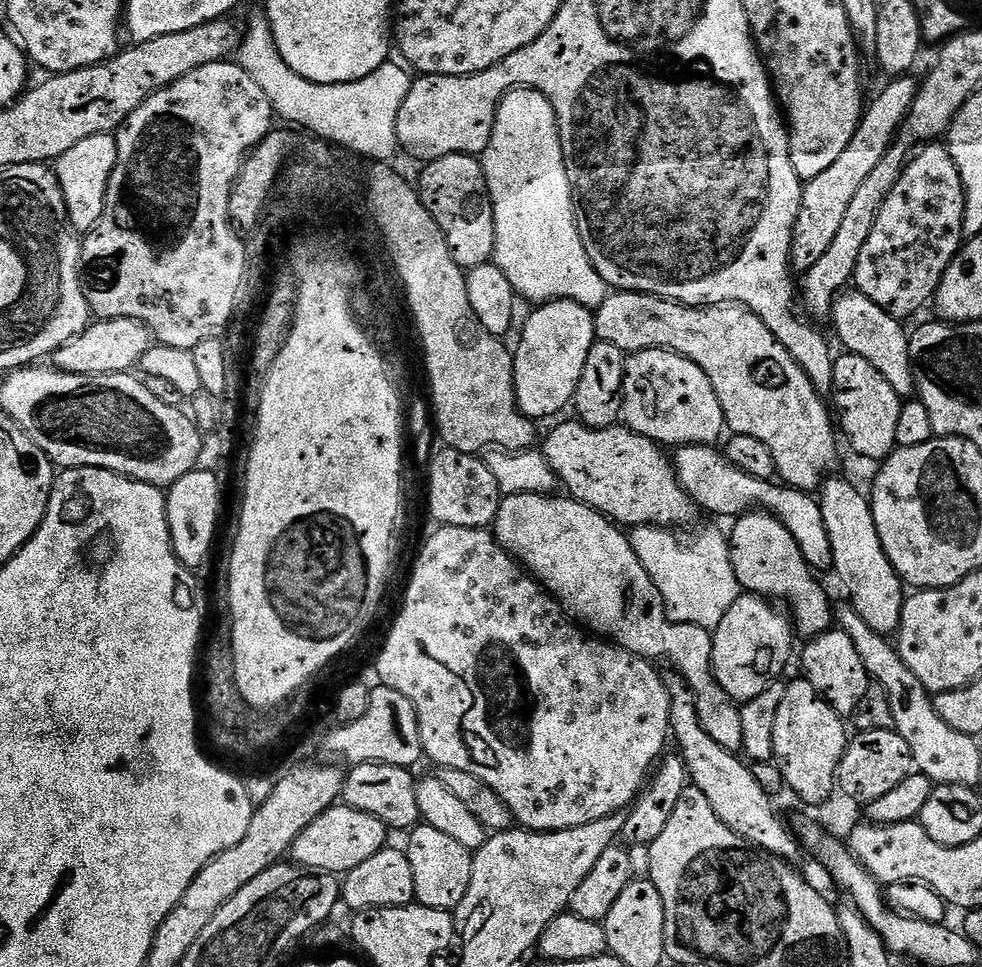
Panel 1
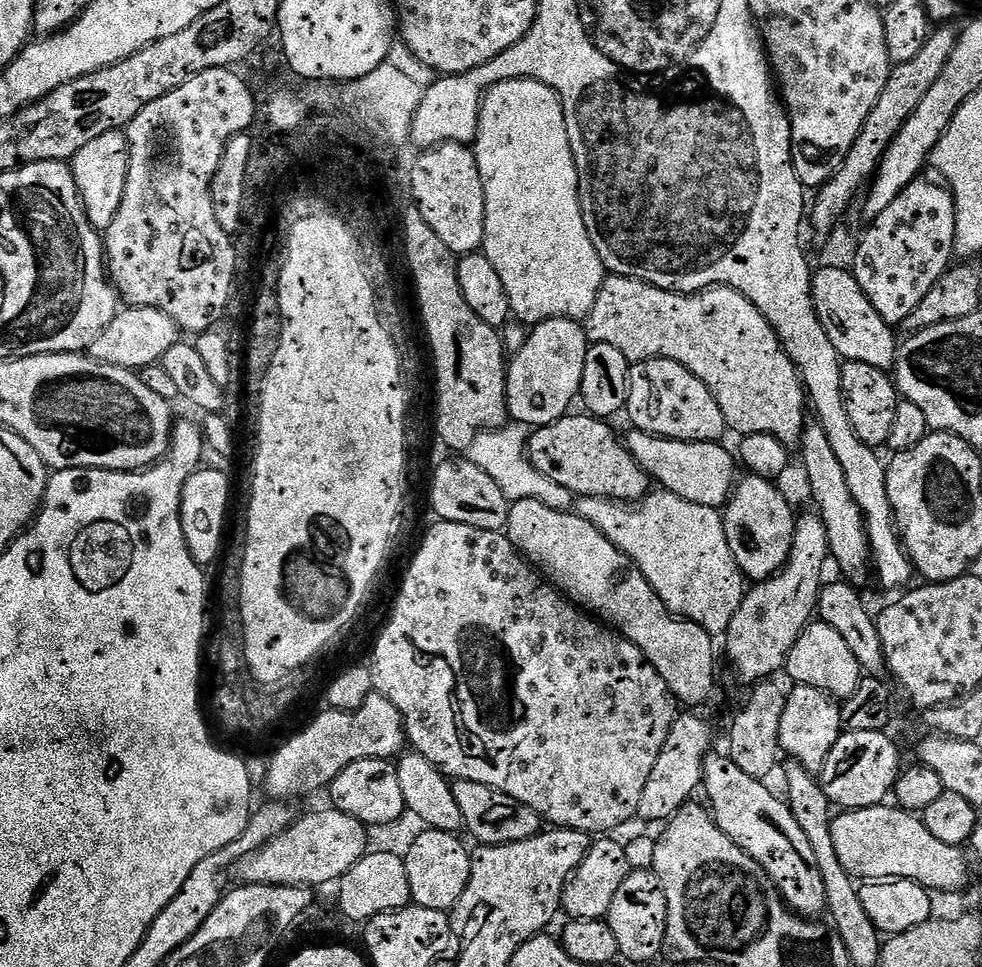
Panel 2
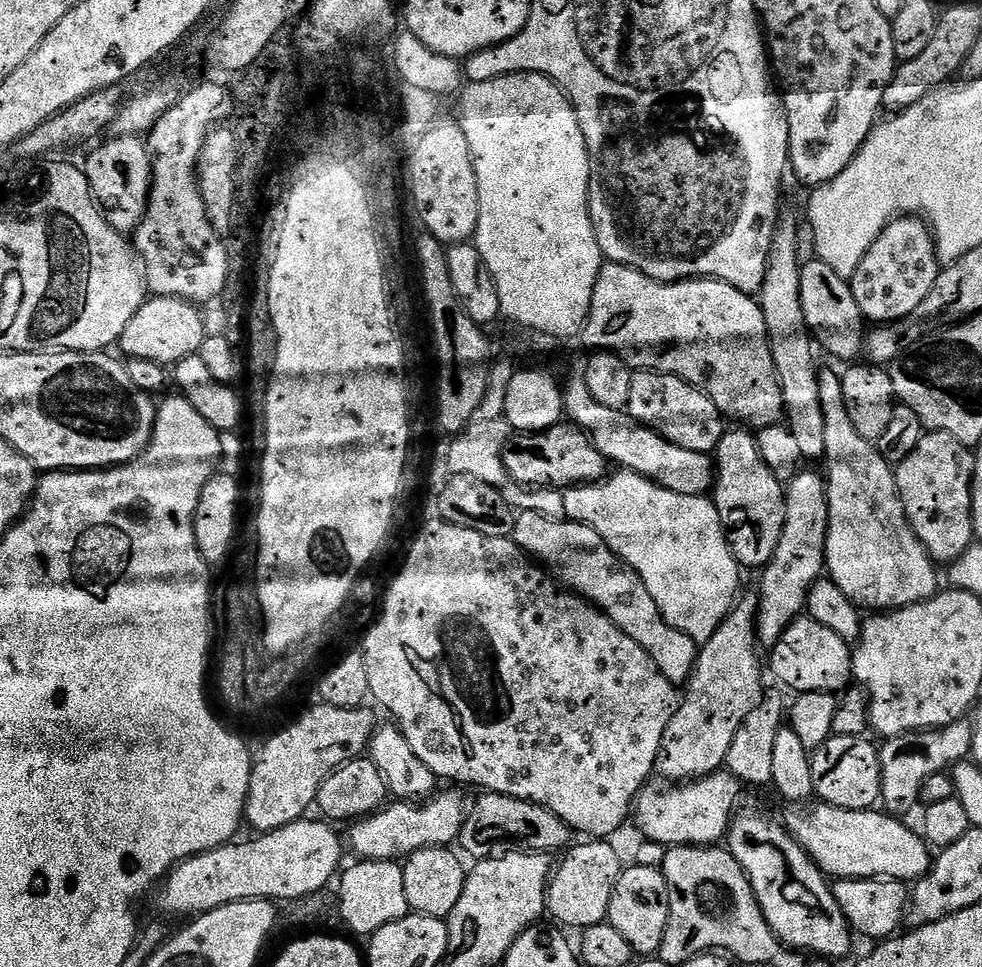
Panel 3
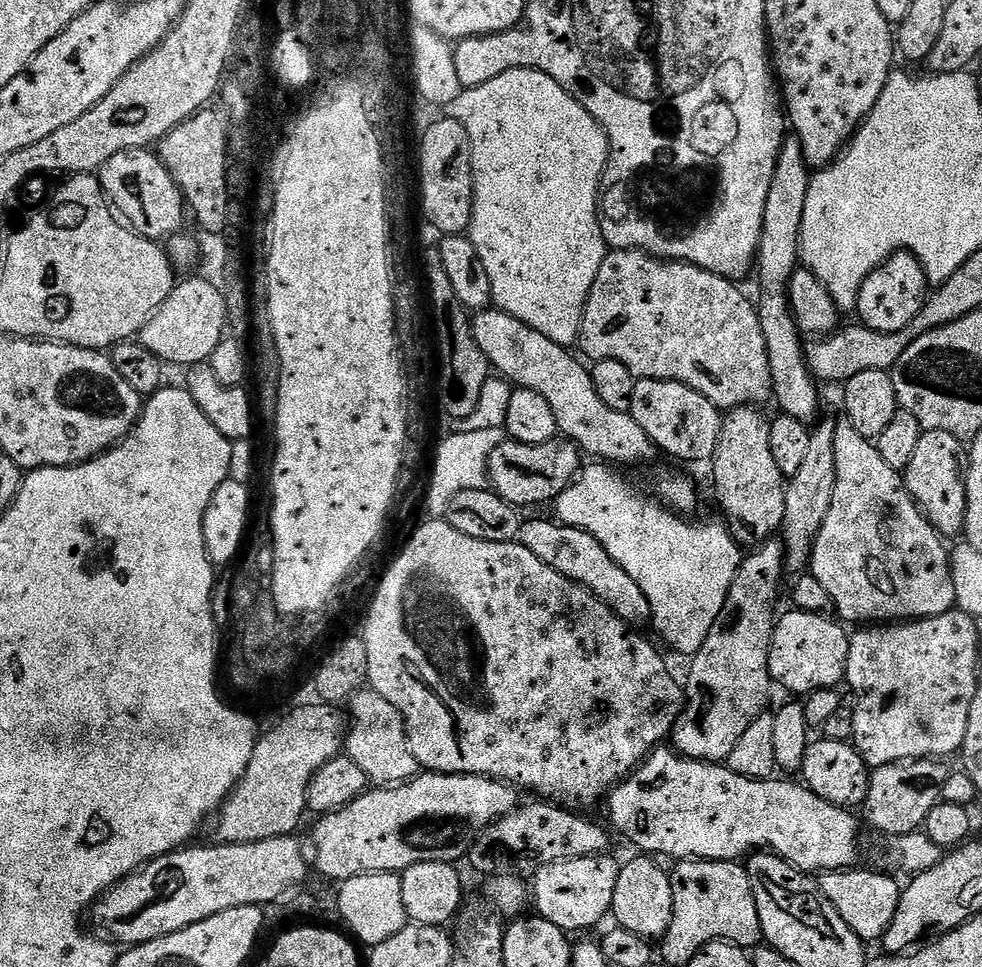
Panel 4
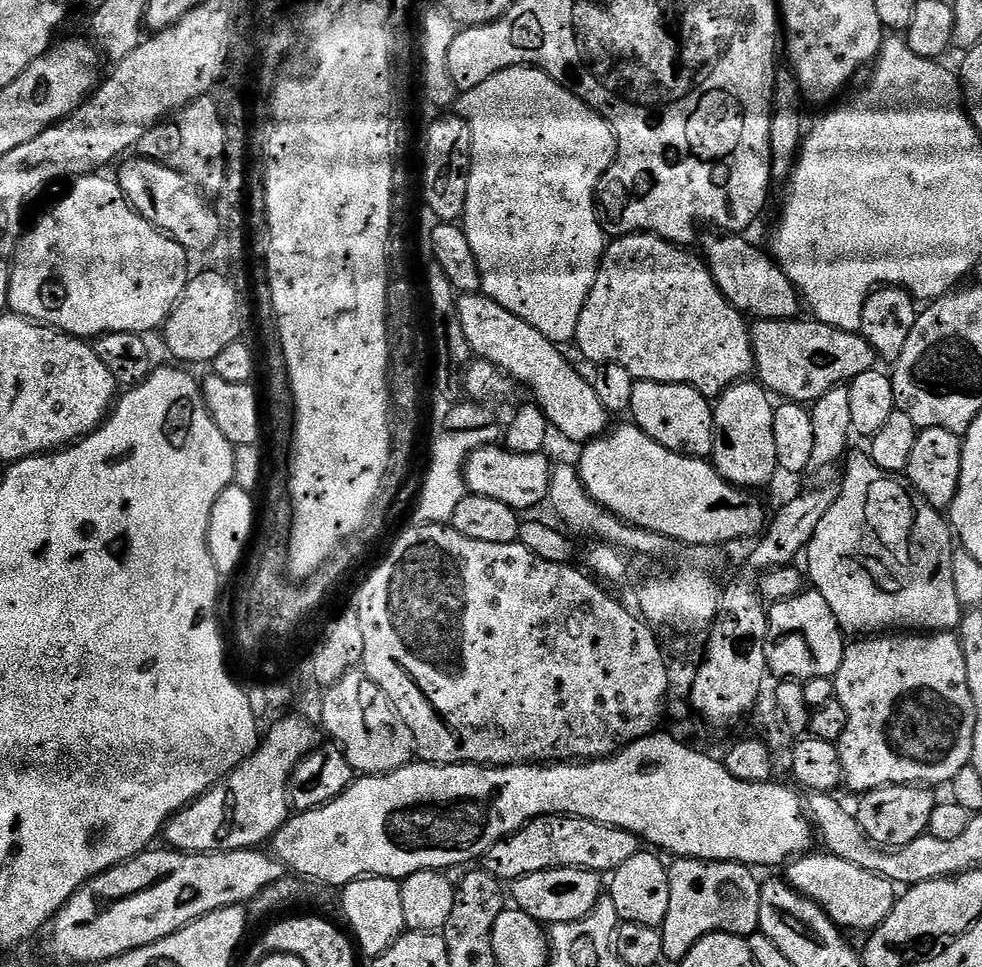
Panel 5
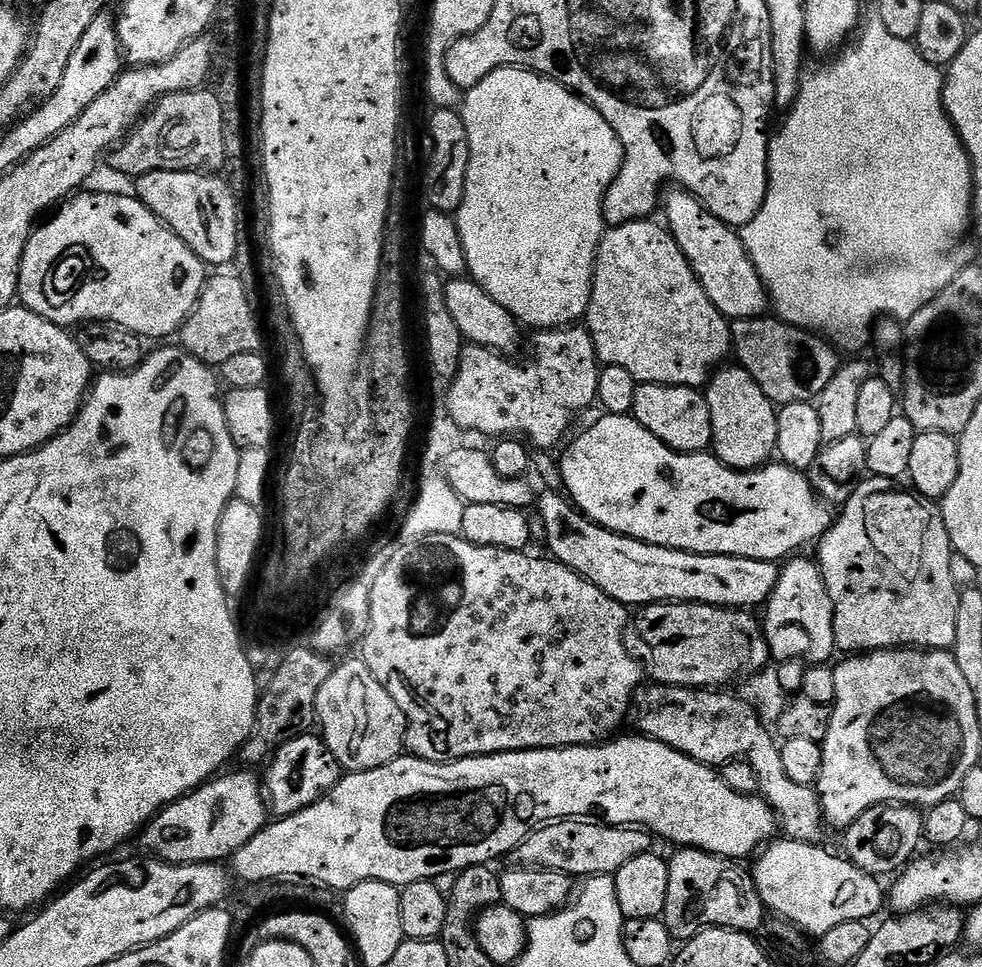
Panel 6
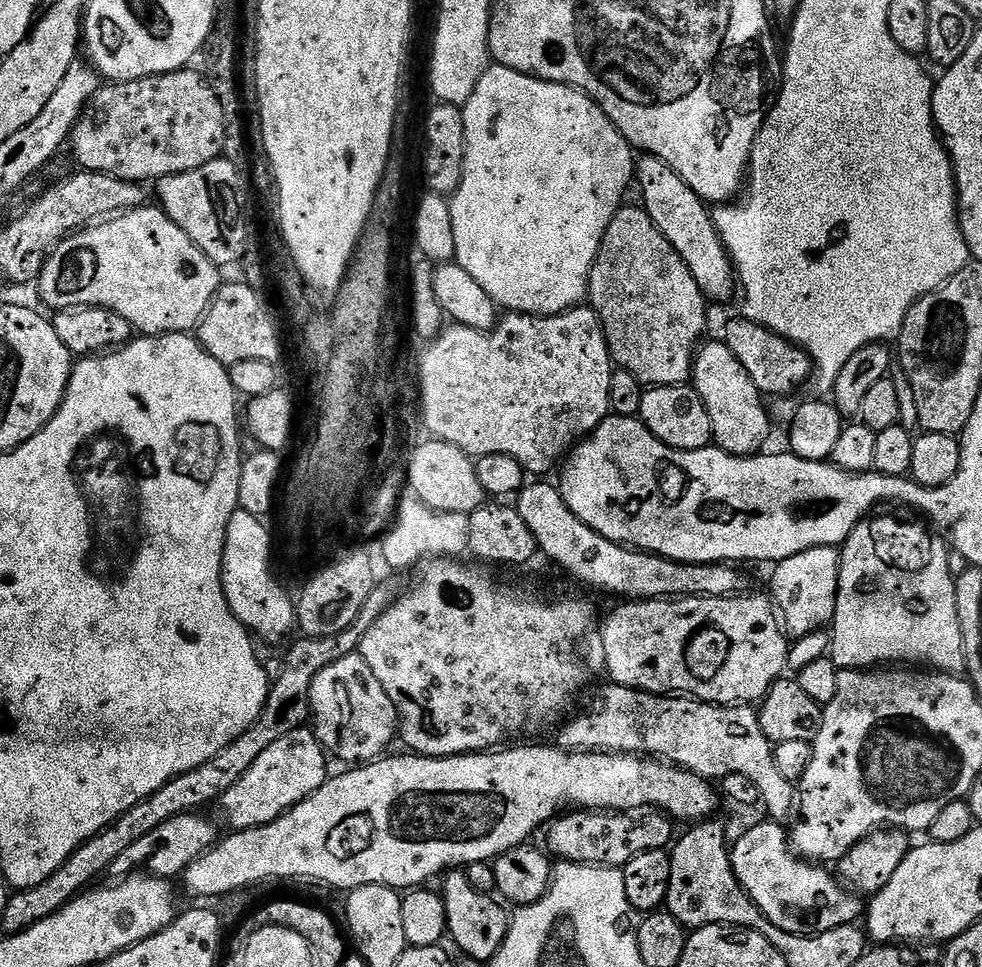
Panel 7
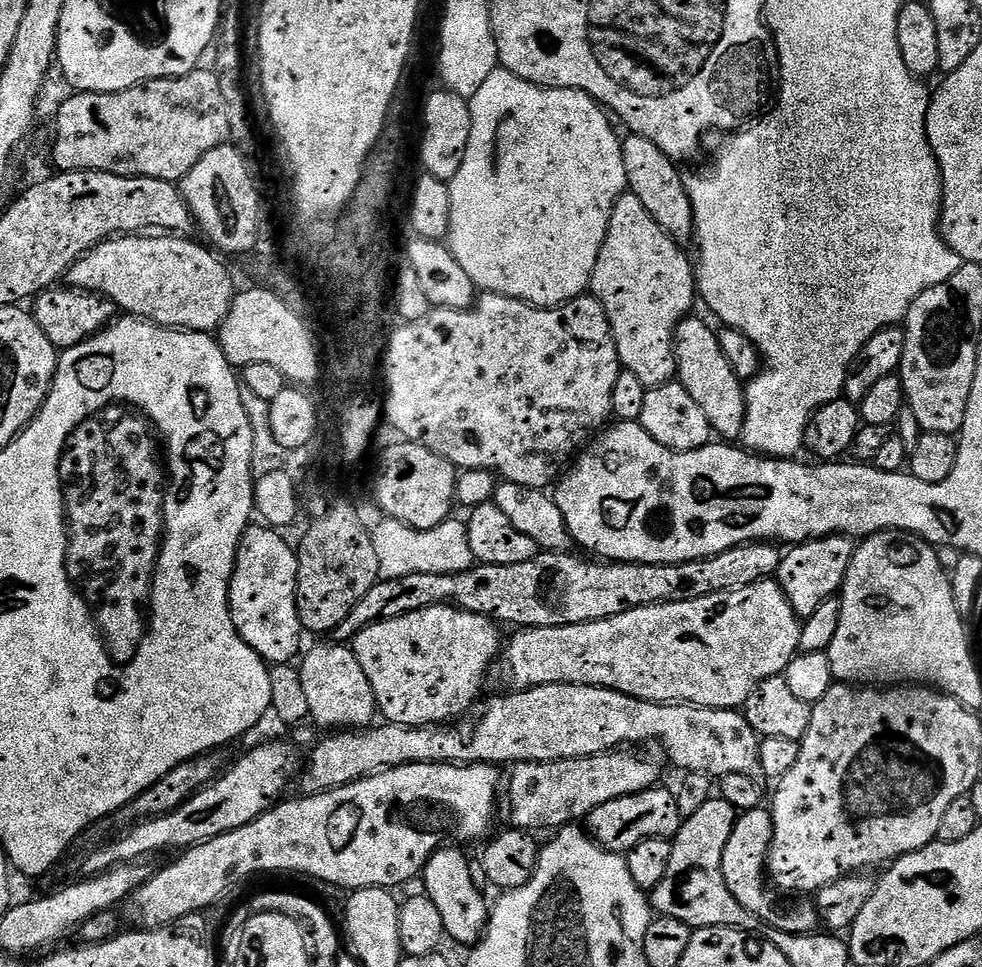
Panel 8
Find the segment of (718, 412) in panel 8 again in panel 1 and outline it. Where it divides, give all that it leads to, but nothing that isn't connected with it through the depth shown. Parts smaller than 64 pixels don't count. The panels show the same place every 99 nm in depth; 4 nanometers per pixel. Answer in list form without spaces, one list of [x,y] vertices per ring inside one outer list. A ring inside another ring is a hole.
[[[749,510],[733,524],[736,525],[730,531],[732,565],[741,589],[776,602],[785,600],[789,604],[787,607],[795,631],[799,635],[801,632],[804,638],[820,636],[829,631],[834,624],[834,604],[828,601],[823,586],[815,580],[817,577],[813,569],[802,558],[802,550],[798,542],[794,542],[794,534],[790,534],[782,522],[763,510]]]

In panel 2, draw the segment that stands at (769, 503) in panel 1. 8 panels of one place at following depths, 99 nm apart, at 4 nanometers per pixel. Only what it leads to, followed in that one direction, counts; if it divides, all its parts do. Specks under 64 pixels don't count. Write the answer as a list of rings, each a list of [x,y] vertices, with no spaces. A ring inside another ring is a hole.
[[[639,430],[629,431],[629,436],[626,436],[626,443],[628,445],[629,454],[636,459],[638,462],[638,466],[642,466],[642,470],[648,473],[649,477],[653,481],[656,480],[661,489],[666,492],[673,492],[675,496],[678,498],[686,498],[686,502],[695,502],[698,506],[710,506],[711,508],[720,510],[723,509],[724,505],[727,504],[729,496],[732,494],[733,488],[736,487],[738,483],[738,475],[736,476],[736,468],[738,469],[738,460],[735,455],[732,456],[727,452],[723,447],[725,446],[723,443],[717,442],[715,440],[711,440],[710,442],[698,442],[697,440],[668,440],[664,436],[652,436],[649,432],[641,432]]]

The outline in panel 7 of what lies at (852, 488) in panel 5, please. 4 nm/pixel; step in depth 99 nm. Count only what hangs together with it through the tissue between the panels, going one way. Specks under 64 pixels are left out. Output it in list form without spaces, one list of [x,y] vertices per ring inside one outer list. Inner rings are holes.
[[[875,516],[862,521],[839,549],[840,573],[836,613],[830,625],[830,659],[841,670],[900,666],[905,660],[908,666],[927,666],[949,674],[963,673],[966,665],[962,626],[958,626],[958,606],[954,603],[956,577],[950,574],[945,541],[940,538],[932,540],[931,534],[912,520],[899,520],[896,516]]]

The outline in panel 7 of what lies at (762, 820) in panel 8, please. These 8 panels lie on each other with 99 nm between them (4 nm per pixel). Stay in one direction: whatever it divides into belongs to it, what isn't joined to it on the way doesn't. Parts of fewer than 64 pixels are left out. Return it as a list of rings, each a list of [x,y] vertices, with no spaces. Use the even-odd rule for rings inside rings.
[[[764,818],[764,821],[761,824],[756,824],[753,828],[748,828],[740,837],[736,840],[736,845],[733,843],[730,848],[730,855],[732,857],[732,869],[734,874],[738,878],[738,882],[746,890],[746,894],[749,898],[753,900],[754,903],[758,906],[758,910],[763,916],[766,917],[773,923],[774,926],[779,928],[784,932],[789,932],[792,935],[796,936],[814,936],[818,935],[820,932],[834,930],[835,927],[842,927],[844,924],[855,925],[857,921],[861,919],[862,913],[865,911],[866,904],[863,899],[855,891],[849,890],[835,875],[832,876],[828,873],[829,869],[827,867],[821,866],[815,862],[809,862],[796,855],[795,851],[790,850],[790,836],[789,833],[784,828],[783,823],[777,822],[771,818]]]

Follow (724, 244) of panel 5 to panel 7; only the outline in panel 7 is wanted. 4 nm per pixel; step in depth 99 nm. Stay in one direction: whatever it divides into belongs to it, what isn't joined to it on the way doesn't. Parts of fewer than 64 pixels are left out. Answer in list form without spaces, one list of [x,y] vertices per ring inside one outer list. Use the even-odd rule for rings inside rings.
[[[644,154],[637,159],[634,180],[638,188],[640,184],[639,203],[666,242],[678,250],[678,258],[682,258],[690,274],[694,274],[694,282],[698,282],[702,295],[709,301],[730,299],[732,291],[737,291],[738,277],[705,201],[700,199],[700,195],[686,183],[683,176],[679,176],[657,156]]]

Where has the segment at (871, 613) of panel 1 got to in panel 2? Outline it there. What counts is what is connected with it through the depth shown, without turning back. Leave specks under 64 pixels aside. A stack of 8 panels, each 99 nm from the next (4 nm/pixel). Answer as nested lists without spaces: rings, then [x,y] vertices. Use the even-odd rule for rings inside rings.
[[[817,422],[804,425],[798,445],[800,460],[804,463],[804,472],[808,475],[808,488],[812,491],[815,511],[826,526],[826,538],[831,559],[836,560],[845,581],[853,586],[864,586],[868,576],[870,580],[870,561],[872,547],[868,545],[868,528],[864,525],[864,516],[860,512],[858,502],[854,502],[854,494],[850,494],[850,486],[846,486],[846,473],[843,472],[838,458],[830,446],[830,438],[826,438],[826,430]]]

